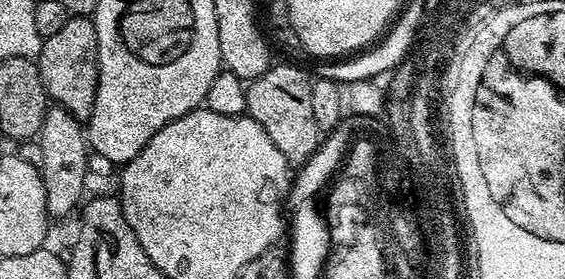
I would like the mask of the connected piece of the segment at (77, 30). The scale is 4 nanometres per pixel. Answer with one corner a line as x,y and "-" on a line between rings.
87,16
68,17
67,23
54,36
43,39
37,63
48,99
64,106
74,118
86,120
93,112
93,100
97,96
99,79
97,28
94,21

